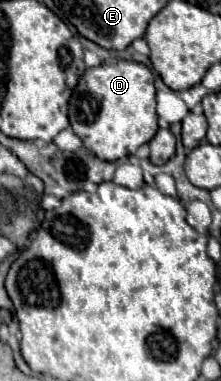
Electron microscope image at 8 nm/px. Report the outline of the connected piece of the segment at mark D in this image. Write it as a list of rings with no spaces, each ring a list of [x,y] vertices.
[[[116,61],[90,67],[80,77],[68,103],[72,131],[102,161],[116,161],[134,155],[158,131],[156,89],[150,69],[136,61]]]

